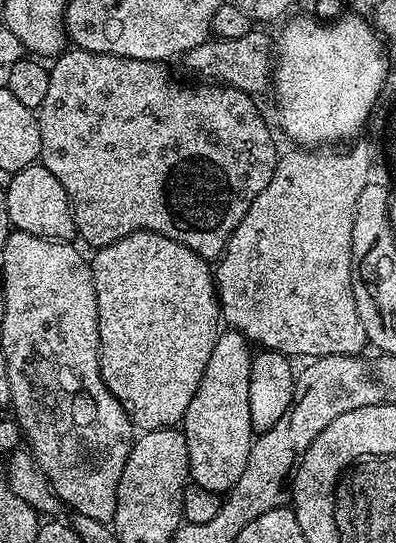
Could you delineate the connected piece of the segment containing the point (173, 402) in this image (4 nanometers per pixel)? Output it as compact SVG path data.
M150 230L131 232L131 236L123 236L123 240L115 240L115 244L107 244L92 255L93 283L95 284L95 300L97 301L97 323L99 324L99 344L101 345L101 375L107 388L121 402L121 407L128 412L138 431L167 430L176 427L184 419L187 404L191 404L191 396L195 396L195 388L199 388L199 380L203 380L203 372L207 368L207 360L211 360L211 348L215 348L217 336L223 326L221 304L217 300L217 284L214 271L206 259L200 258L191 248L171 240L167 236L159 236Z

